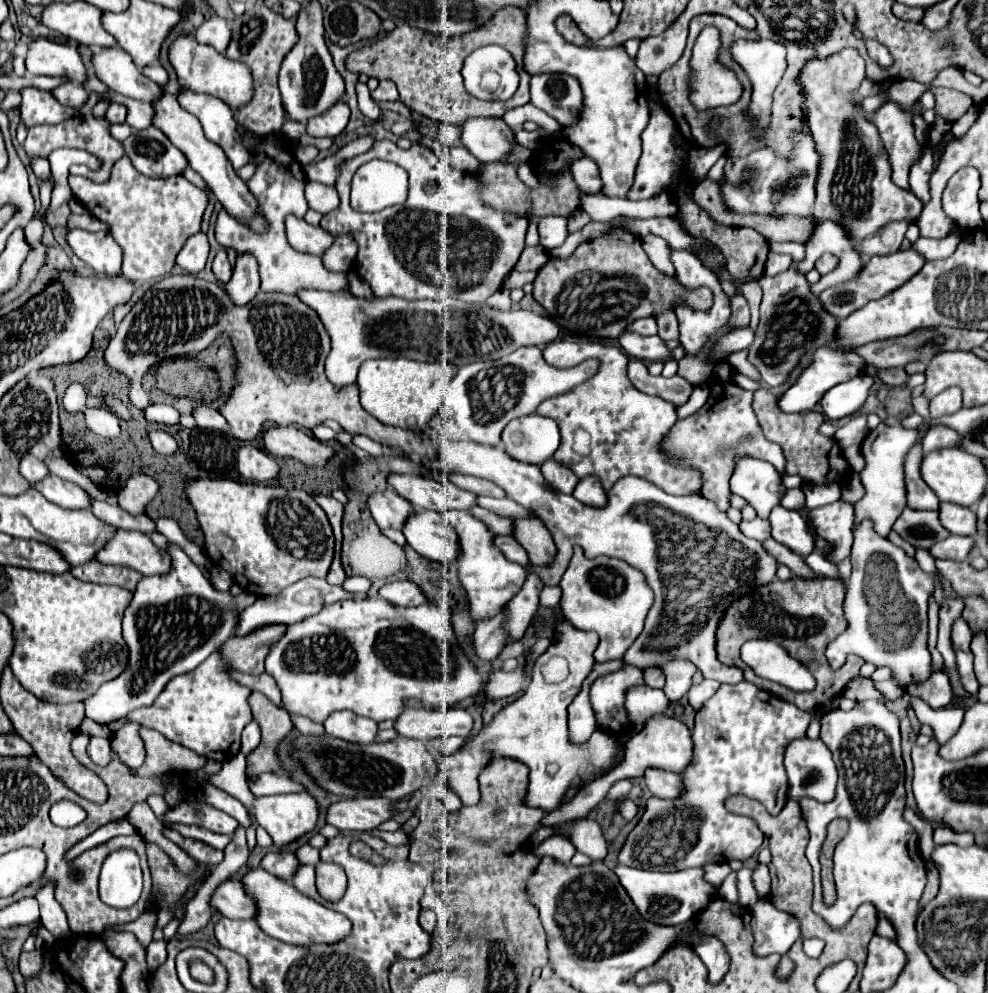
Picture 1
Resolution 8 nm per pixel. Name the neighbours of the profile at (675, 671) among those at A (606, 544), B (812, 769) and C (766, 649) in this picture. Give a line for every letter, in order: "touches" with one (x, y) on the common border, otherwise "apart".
A: touches (681, 659)
B: apart
C: apart

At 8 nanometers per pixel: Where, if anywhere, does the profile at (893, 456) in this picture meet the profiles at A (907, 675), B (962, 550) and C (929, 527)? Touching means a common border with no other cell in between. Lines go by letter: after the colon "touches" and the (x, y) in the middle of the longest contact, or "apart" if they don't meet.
A: touches (873, 526)
B: apart
C: touches (897, 519)

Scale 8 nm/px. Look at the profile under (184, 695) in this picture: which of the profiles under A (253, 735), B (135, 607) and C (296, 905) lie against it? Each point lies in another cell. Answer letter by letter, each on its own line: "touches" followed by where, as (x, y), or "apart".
A: touches (241, 734)
B: touches (167, 683)
C: apart

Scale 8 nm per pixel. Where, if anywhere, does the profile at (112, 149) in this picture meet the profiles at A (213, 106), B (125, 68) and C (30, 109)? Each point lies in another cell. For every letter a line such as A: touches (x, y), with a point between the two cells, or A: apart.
A: apart
B: apart
C: touches (52, 123)

